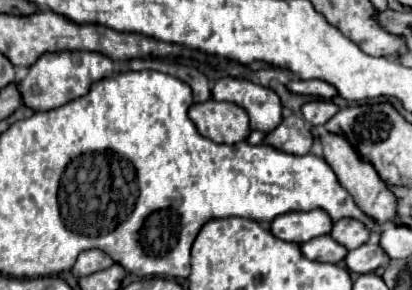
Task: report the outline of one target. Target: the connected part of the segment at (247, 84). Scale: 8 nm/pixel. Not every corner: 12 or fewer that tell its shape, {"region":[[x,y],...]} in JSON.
{"region":[[221,77],[211,97],[249,115],[251,129],[281,121],[277,93],[247,79]]}

